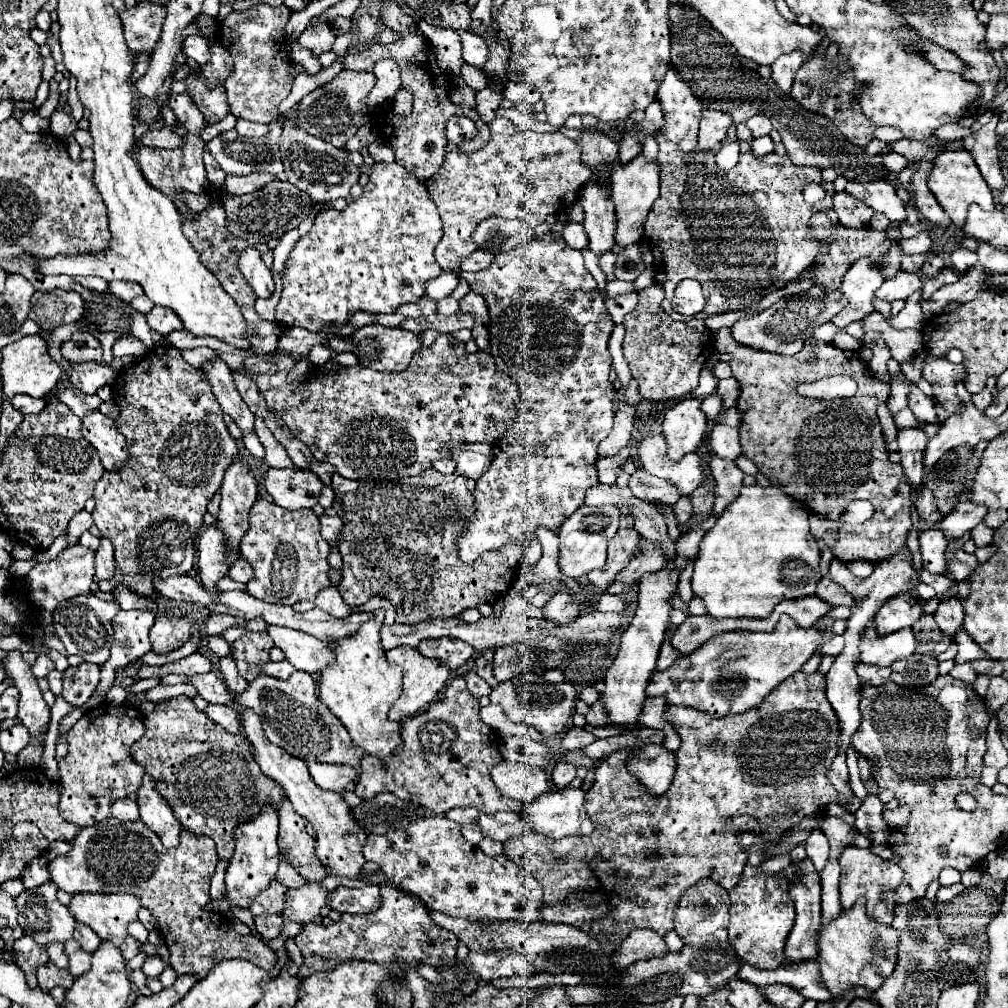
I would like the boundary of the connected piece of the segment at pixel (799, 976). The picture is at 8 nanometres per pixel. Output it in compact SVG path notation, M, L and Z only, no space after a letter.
M805 961L805 965L781 965L775 971L759 971L753 969L751 965L743 965L739 969L739 977L753 983L753 985L769 985L769 983L789 983L795 989L799 989L799 993L805 999L813 999L813 1001L829 1001L831 993L825 987L823 981L817 979L817 963L815 961Z

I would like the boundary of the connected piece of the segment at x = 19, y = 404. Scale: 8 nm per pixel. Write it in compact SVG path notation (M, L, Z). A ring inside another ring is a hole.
M17 395L11 399L11 405L23 413L23 415L29 415L29 413L39 413L47 403L45 399L33 399L33 397L25 397L25 395Z

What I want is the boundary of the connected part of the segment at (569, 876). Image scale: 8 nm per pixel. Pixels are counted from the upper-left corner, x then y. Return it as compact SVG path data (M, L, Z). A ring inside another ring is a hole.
M813 671L813 673L795 673L793 677L785 679L757 709L739 713L739 715L727 715L721 719L709 717L709 713L701 713L697 709L689 709L689 707L677 707L677 705L669 705L665 711L665 719L673 725L673 729L679 733L681 737L681 747L675 753L677 757L677 771L675 771L675 779L669 787L669 791L665 793L665 797L651 797L643 785L639 785L639 781L625 769L625 759L629 757L627 749L615 751L609 757L603 757L597 761L595 765L595 783L593 787L585 793L585 811L589 813L589 817L597 823L595 831L587 837L567 837L567 839L559 839L553 841L551 845L545 845L539 837L519 837L519 839L511 839L505 843L505 855L515 861L517 865L521 863L543 887L543 911L541 911L541 921L545 923L567 923L567 925L575 925L579 929L583 929L585 933L589 933L591 937L597 937L605 949L605 953L611 953L611 943L607 941L607 935L617 935L617 937L625 937L629 935L633 929L639 927L647 927L653 929L659 935L665 935L673 929L673 911L677 907L677 901L681 899L681 895L695 885L701 879L711 877L715 883L723 885L725 889L731 889L737 885L741 871L745 867L747 855L745 851L739 849L737 845L737 833L739 831L757 831L767 835L769 839L779 839L787 829L799 825L805 817L825 817L825 809L831 803L839 803L837 797L837 789L833 789L833 783L827 777L829 765L833 763L833 757L837 757L837 741L839 741L839 719L837 713L833 711L833 707L829 705L827 697L825 697L825 673L821 671ZM651 853L659 853L659 861L653 863L647 857ZM551 859L557 859L557 865L551 865Z

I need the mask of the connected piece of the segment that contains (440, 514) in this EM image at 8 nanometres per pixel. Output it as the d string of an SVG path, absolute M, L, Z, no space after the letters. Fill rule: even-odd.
M237 371L231 373L247 407L265 419L275 439L285 445L295 467L313 471L323 485L333 489L333 509L345 523L339 541L343 581L337 589L349 607L383 595L393 603L397 623L417 625L425 619L455 617L477 603L495 603L513 587L525 553L523 543L507 543L501 549L485 551L473 565L465 565L465 561L457 557L457 533L461 533L461 525L473 517L473 479L457 473L443 475L435 469L389 483L343 479L333 465L317 461L313 453L289 433L287 425L265 405L265 399L251 379Z

